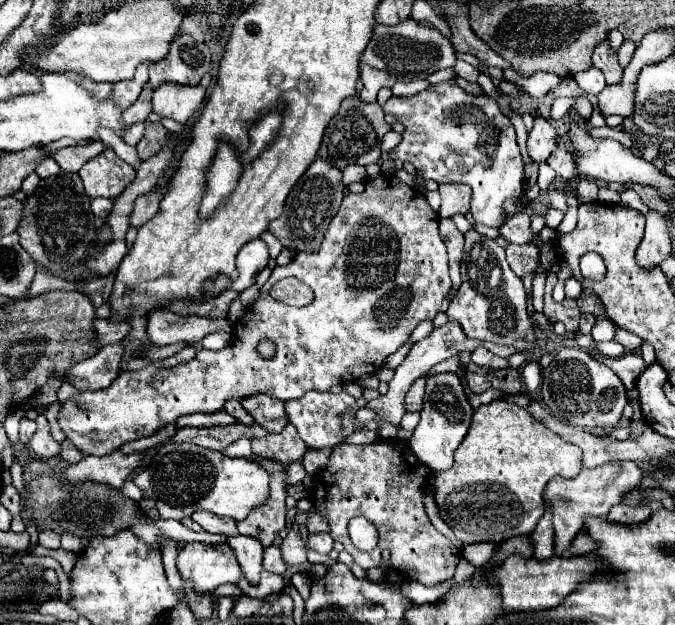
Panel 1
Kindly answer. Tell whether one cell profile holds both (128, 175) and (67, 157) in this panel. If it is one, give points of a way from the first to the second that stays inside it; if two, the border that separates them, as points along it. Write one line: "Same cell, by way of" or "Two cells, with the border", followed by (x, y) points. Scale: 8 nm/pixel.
Two cells, with the border (78, 173), (88, 160), (99, 156), (105, 150), (105, 147)

